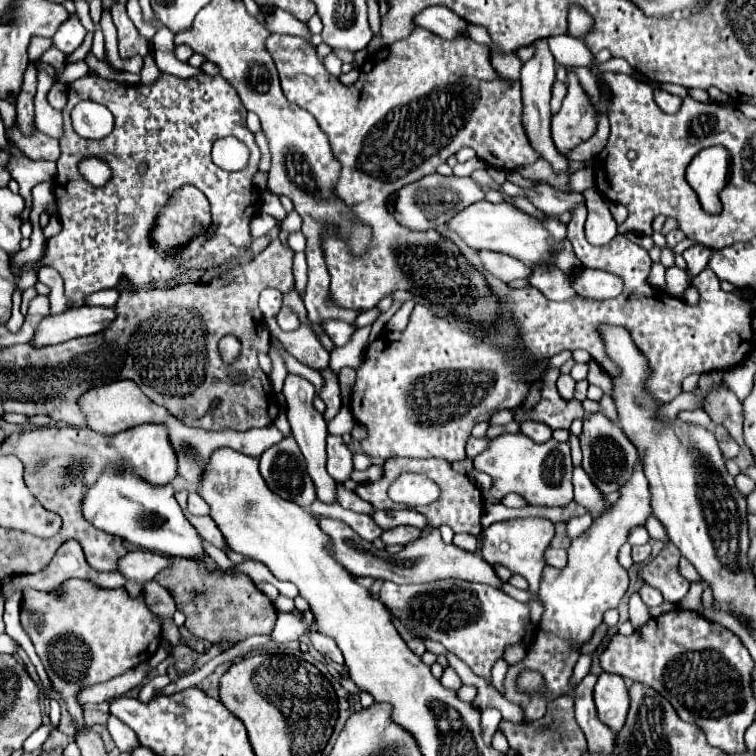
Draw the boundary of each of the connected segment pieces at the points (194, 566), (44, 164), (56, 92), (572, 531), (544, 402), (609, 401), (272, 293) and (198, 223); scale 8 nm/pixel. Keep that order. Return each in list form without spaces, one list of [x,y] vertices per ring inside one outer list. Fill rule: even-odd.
[[[208,553],[204,559],[176,559],[168,557],[170,567],[162,569],[154,579],[170,591],[176,607],[186,615],[186,629],[196,637],[210,643],[220,639],[246,639],[250,635],[268,635],[276,623],[276,609],[270,599],[256,589],[246,575],[224,573]]]
[[[8,143],[10,159],[6,163],[8,173],[14,181],[20,185],[20,195],[25,200],[26,207],[32,209],[32,187],[42,181],[52,181],[56,175],[56,163],[54,161],[32,161],[24,157],[20,149],[14,147],[14,143]]]
[[[56,81],[56,83],[52,85],[52,89],[48,91],[48,101],[50,101],[50,105],[54,105],[58,111],[62,111],[64,105],[66,105],[66,93],[64,93],[64,89],[66,89],[66,85],[60,83],[60,81]]]
[[[574,517],[570,519],[566,525],[568,525],[568,537],[574,539],[576,535],[580,535],[582,531],[586,531],[592,523],[592,517]]]
[[[546,369],[542,373],[544,385],[542,385],[542,399],[532,411],[524,411],[522,407],[516,409],[516,421],[522,423],[526,419],[538,419],[546,423],[550,429],[570,429],[570,423],[578,417],[584,417],[582,403],[572,399],[564,401],[556,391],[556,379],[560,371],[558,369]]]
[[[603,395],[599,404],[604,408],[605,415],[613,422],[617,423],[618,413],[613,399],[606,395]]]
[[[266,288],[260,294],[260,311],[266,319],[272,319],[278,315],[282,307],[282,293],[273,288]]]
[[[180,187],[174,191],[172,199],[168,199],[168,203],[156,215],[150,237],[152,237],[156,251],[162,253],[164,259],[172,259],[180,253],[182,247],[186,247],[192,241],[192,237],[196,237],[198,233],[206,233],[210,223],[212,223],[210,205],[208,205],[208,199],[204,197],[204,193],[198,191],[196,187]]]

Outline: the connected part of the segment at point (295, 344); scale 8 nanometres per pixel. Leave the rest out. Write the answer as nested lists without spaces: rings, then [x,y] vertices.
[[[276,319],[272,321],[266,321],[268,329],[270,329],[270,335],[280,339],[284,349],[296,357],[300,363],[304,363],[306,367],[310,369],[316,369],[316,371],[322,371],[324,367],[328,367],[330,360],[330,353],[322,347],[316,333],[308,327],[308,325],[300,325],[296,331],[292,333],[284,333]]]

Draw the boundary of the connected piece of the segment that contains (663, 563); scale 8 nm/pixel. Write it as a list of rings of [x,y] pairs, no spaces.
[[[668,543],[660,555],[640,571],[644,583],[656,587],[670,603],[678,603],[690,587],[690,583],[678,573],[678,559],[680,551],[674,547],[674,543]]]

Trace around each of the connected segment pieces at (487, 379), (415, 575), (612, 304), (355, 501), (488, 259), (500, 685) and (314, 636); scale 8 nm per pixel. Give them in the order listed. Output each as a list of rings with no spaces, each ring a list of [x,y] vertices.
[[[420,301],[410,313],[404,333],[384,333],[384,339],[380,337],[368,347],[352,387],[352,413],[368,429],[362,449],[372,459],[436,457],[454,463],[466,457],[464,447],[472,427],[480,421],[490,421],[496,411],[518,407],[526,399],[528,387],[526,367],[512,365],[508,351],[494,343],[478,341],[468,321],[450,313],[440,317],[434,303]]]
[[[318,517],[320,529],[330,537],[332,541],[332,555],[336,555],[336,561],[352,575],[368,575],[374,579],[392,581],[398,585],[410,585],[410,583],[430,583],[436,579],[464,579],[464,581],[476,581],[484,585],[492,585],[496,589],[502,587],[502,581],[496,577],[496,571],[480,559],[480,555],[464,551],[456,547],[454,543],[446,545],[440,537],[438,529],[430,529],[428,535],[422,535],[414,541],[410,541],[402,551],[388,555],[386,549],[376,549],[372,543],[360,539],[346,523],[338,519]]]
[[[586,205],[574,207],[572,219],[566,225],[566,237],[572,243],[576,257],[580,259],[582,267],[618,275],[624,283],[624,289],[618,297],[606,301],[590,301],[574,295],[572,299],[560,303],[546,299],[538,289],[530,285],[522,289],[510,289],[506,295],[506,307],[510,319],[518,327],[520,343],[514,349],[514,355],[518,359],[536,365],[538,361],[544,361],[560,351],[584,349],[596,363],[600,363],[600,367],[610,377],[618,377],[620,369],[616,367],[616,363],[612,363],[612,359],[606,359],[606,347],[600,337],[602,325],[618,325],[630,333],[634,345],[650,363],[646,393],[660,403],[670,403],[680,393],[680,383],[684,377],[692,373],[728,369],[748,357],[754,343],[752,303],[734,293],[724,293],[720,289],[720,279],[712,269],[706,267],[692,279],[692,285],[700,293],[700,301],[698,305],[688,305],[682,299],[670,297],[668,293],[646,283],[646,269],[650,269],[652,265],[646,249],[632,243],[624,235],[616,235],[616,239],[612,239],[604,247],[594,247],[584,237],[584,221]]]
[[[342,483],[336,485],[336,503],[342,505],[344,509],[352,509],[352,511],[356,511],[356,513],[366,513],[366,515],[368,515],[368,513],[374,511],[374,507],[372,507],[368,501],[360,499],[354,491],[346,489]]]
[[[482,249],[482,251],[478,251],[478,257],[482,261],[484,273],[490,273],[504,283],[516,281],[516,279],[526,279],[530,275],[530,267],[526,267],[524,263],[520,263],[518,259],[514,259],[510,255]]]
[[[498,661],[492,669],[492,681],[494,681],[494,687],[504,695],[504,677],[506,677],[506,671],[508,671],[508,663],[506,661]]]
[[[310,629],[310,641],[312,641],[312,645],[314,645],[314,649],[316,649],[318,653],[326,655],[326,657],[332,659],[334,663],[340,663],[340,665],[344,663],[342,651],[338,649],[338,645],[336,645],[336,641],[334,641],[332,637],[326,637],[326,635],[318,633],[316,629]]]

